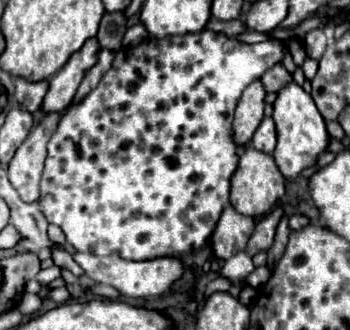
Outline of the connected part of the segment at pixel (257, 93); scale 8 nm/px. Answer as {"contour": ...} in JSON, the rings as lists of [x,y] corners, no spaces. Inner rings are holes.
{"contour":[[[255,80],[245,88],[235,108],[233,140],[237,146],[247,146],[251,142],[257,126],[263,120],[263,108],[265,108],[265,88],[261,80]]]}

